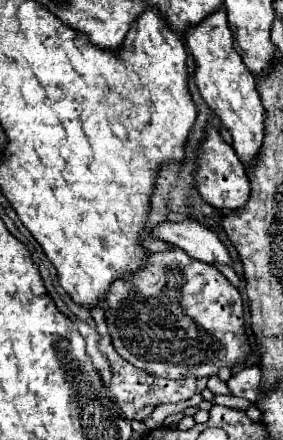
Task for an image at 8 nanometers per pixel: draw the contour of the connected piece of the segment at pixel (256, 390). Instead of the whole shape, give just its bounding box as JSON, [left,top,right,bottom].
[226,366,260,404]

